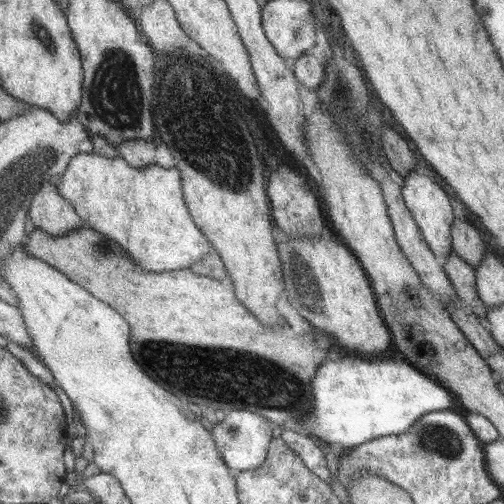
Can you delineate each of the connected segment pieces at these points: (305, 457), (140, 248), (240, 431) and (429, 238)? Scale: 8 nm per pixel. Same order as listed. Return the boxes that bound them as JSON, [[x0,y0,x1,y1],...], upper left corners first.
[[281,430,331,486],[59,154,213,272],[213,410,275,474],[401,170,453,262]]

